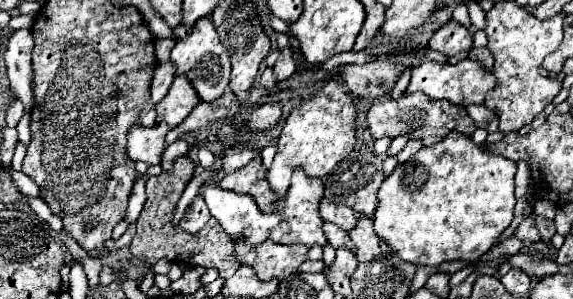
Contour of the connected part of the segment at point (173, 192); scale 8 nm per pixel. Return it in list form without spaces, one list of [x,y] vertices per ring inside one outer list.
[[[182,156],[176,160],[172,174],[162,172],[160,176],[152,176],[146,182],[148,200],[136,222],[136,236],[130,242],[130,252],[134,258],[146,260],[150,266],[154,266],[160,258],[166,258],[168,262],[182,264],[186,268],[192,268],[192,266],[216,268],[220,272],[220,278],[226,280],[240,268],[240,264],[236,262],[236,256],[234,256],[234,244],[230,244],[230,238],[222,230],[222,226],[218,226],[218,222],[212,218],[210,226],[204,226],[196,234],[188,234],[180,226],[172,224],[176,204],[178,204],[184,188],[188,186],[188,182],[194,178],[194,172],[196,172],[196,164],[188,156]]]

